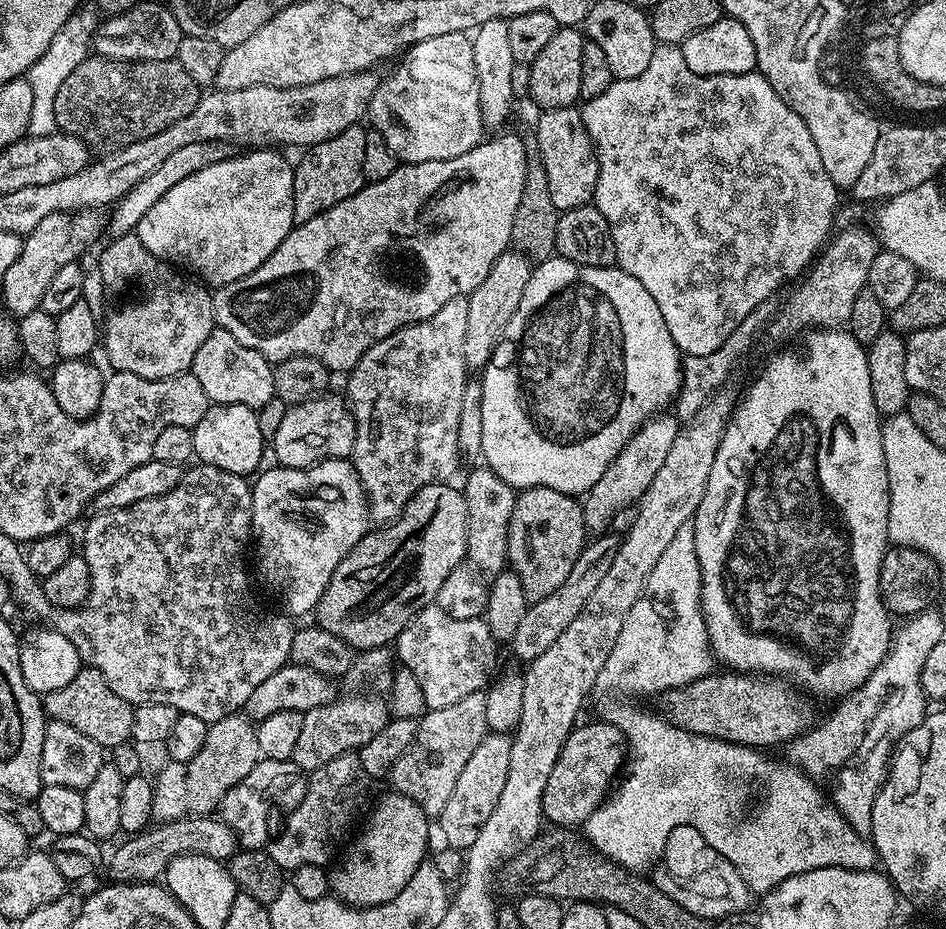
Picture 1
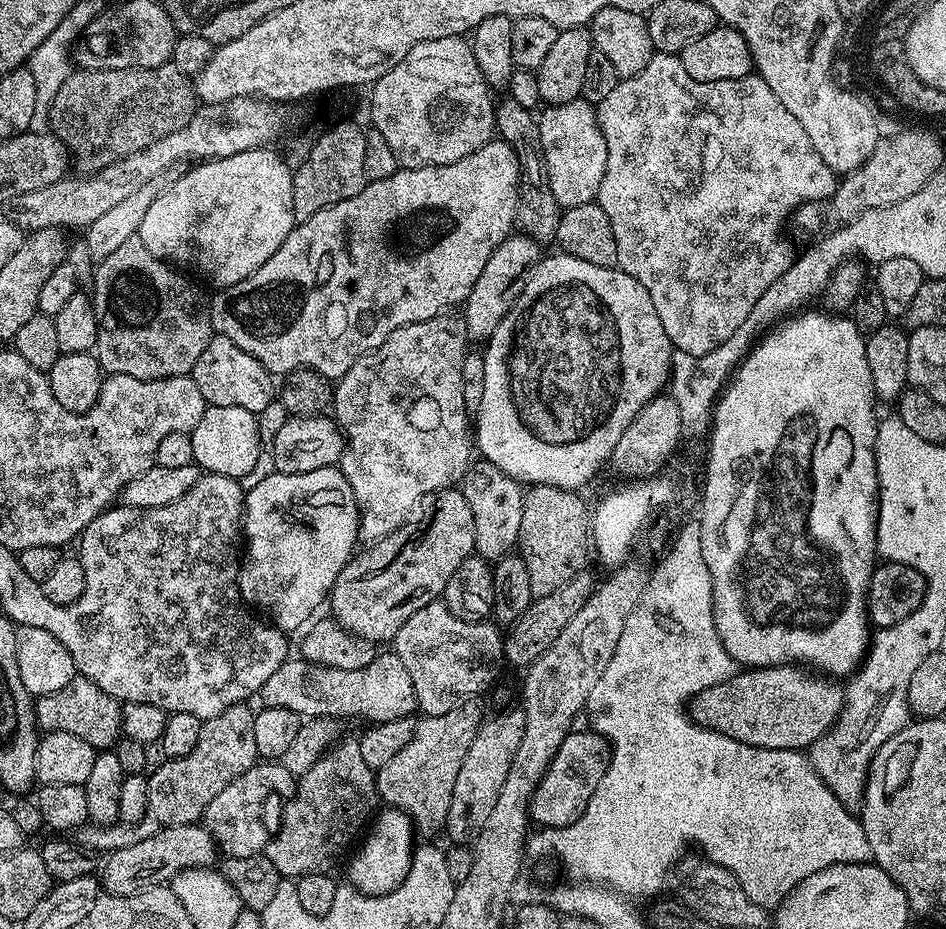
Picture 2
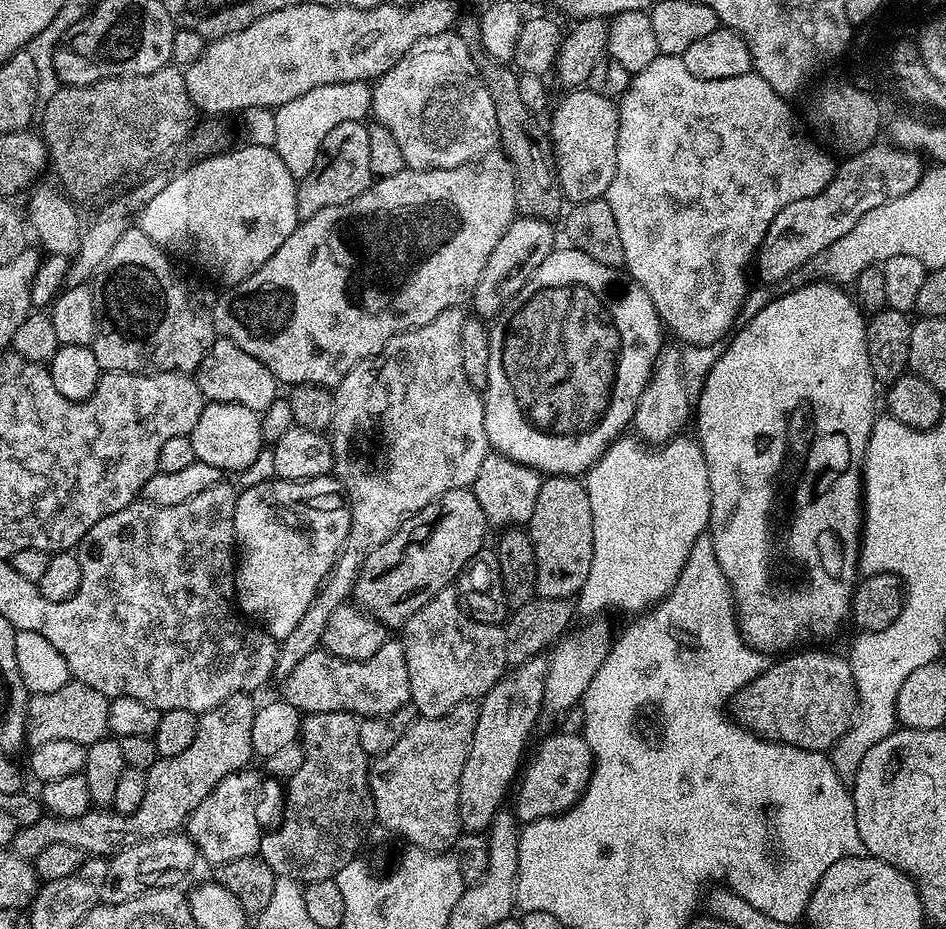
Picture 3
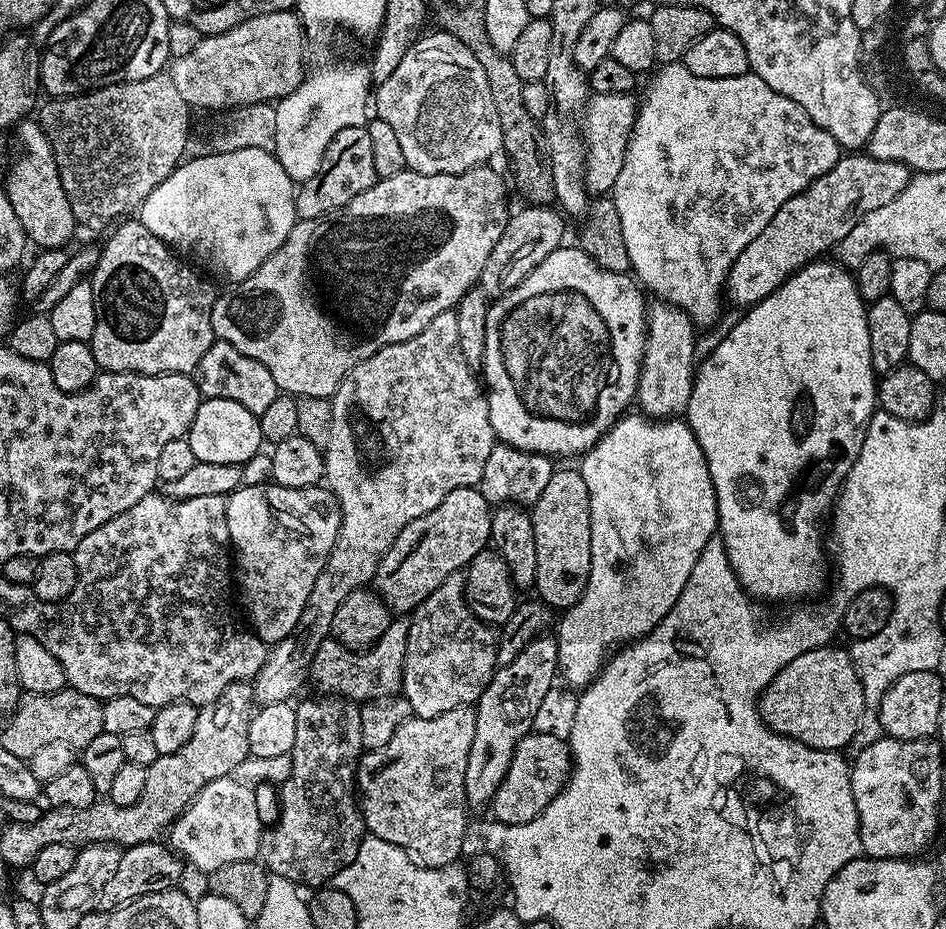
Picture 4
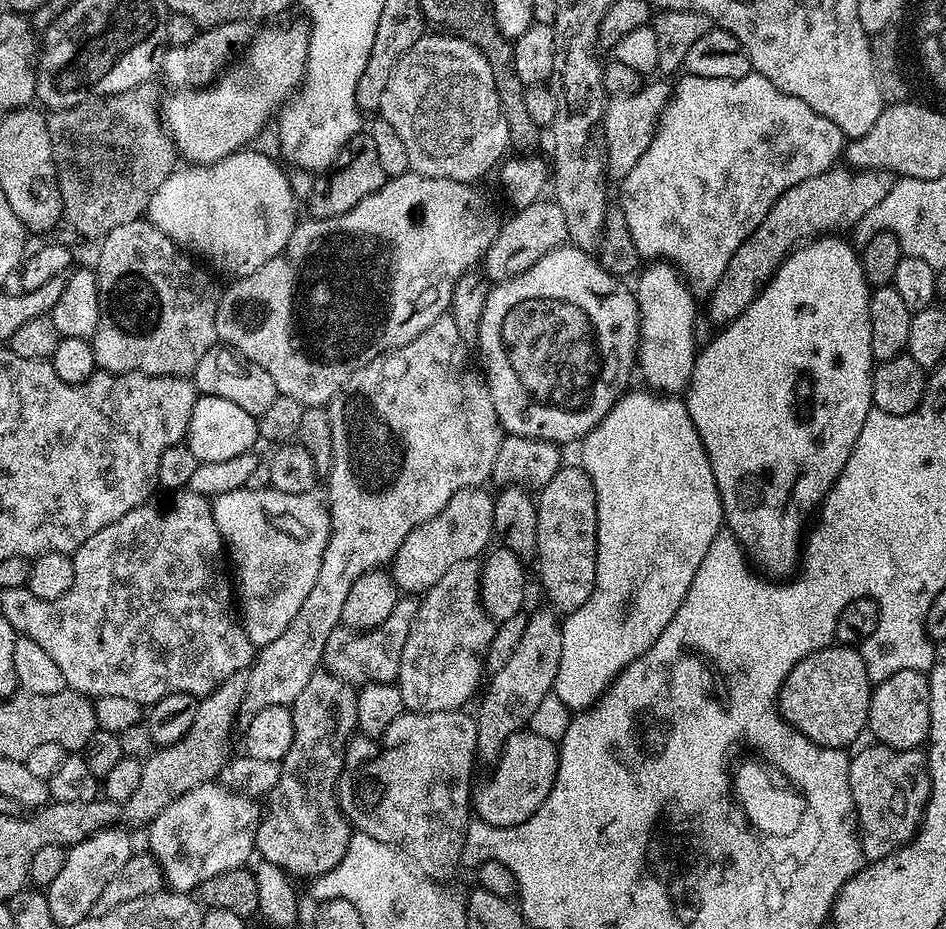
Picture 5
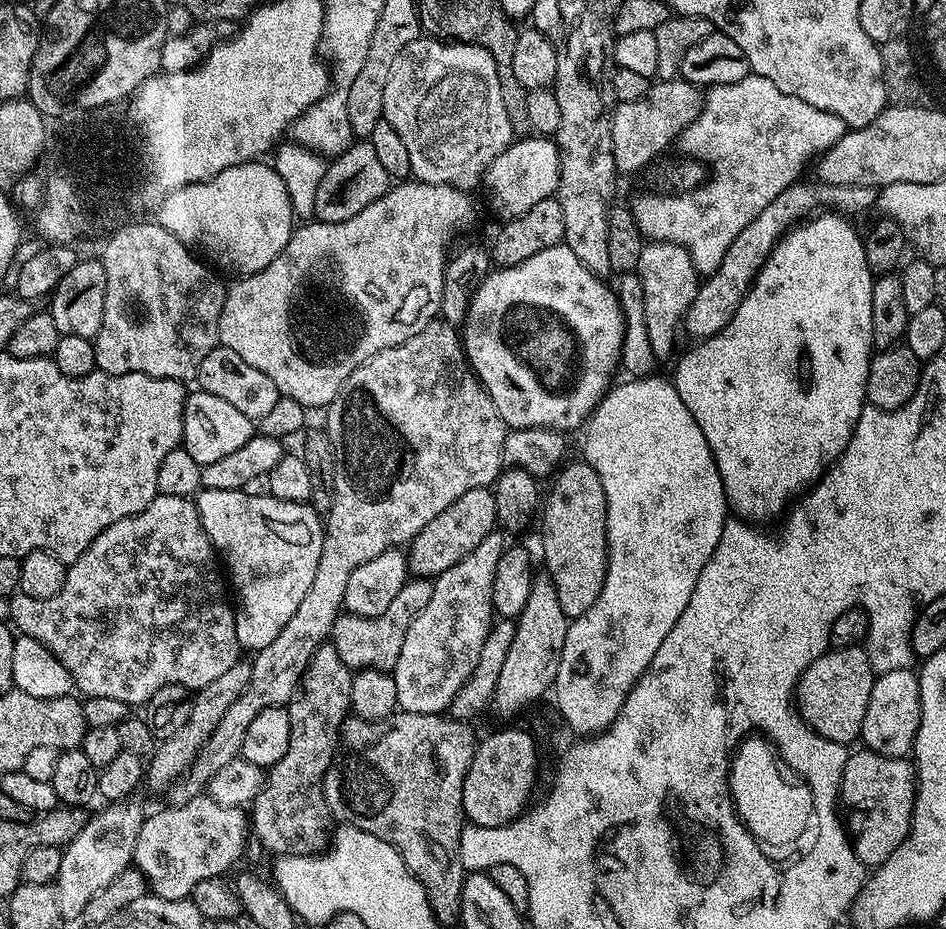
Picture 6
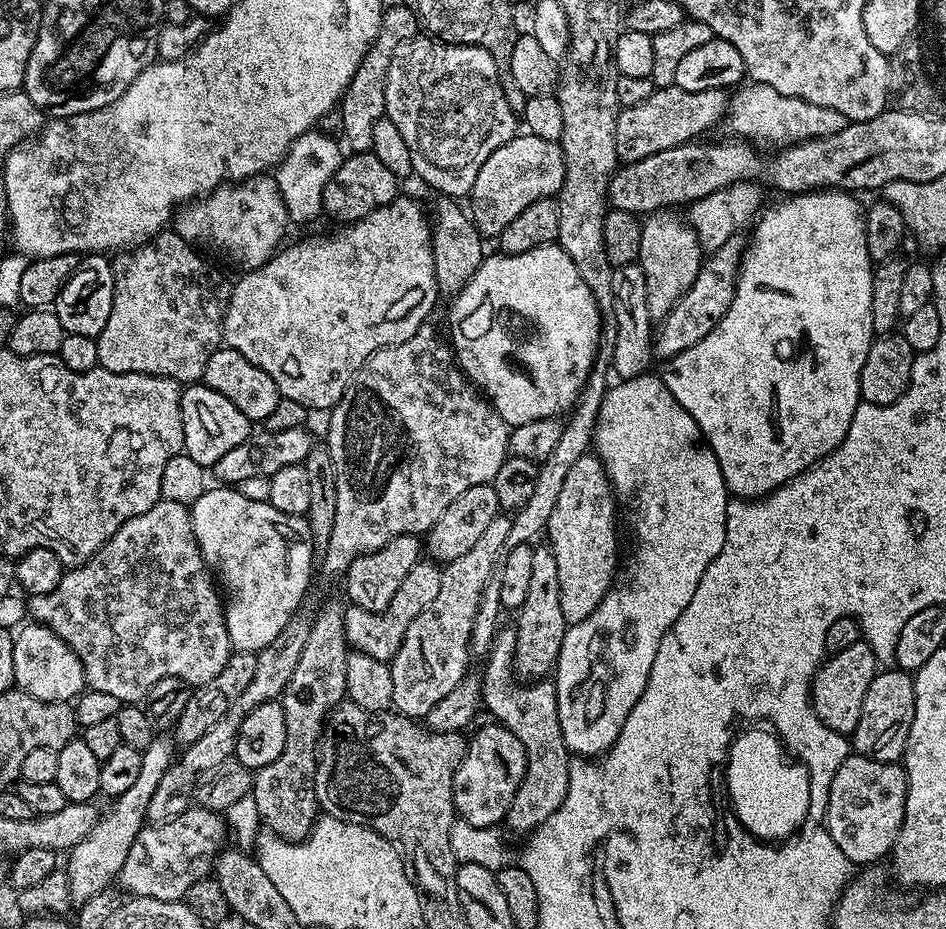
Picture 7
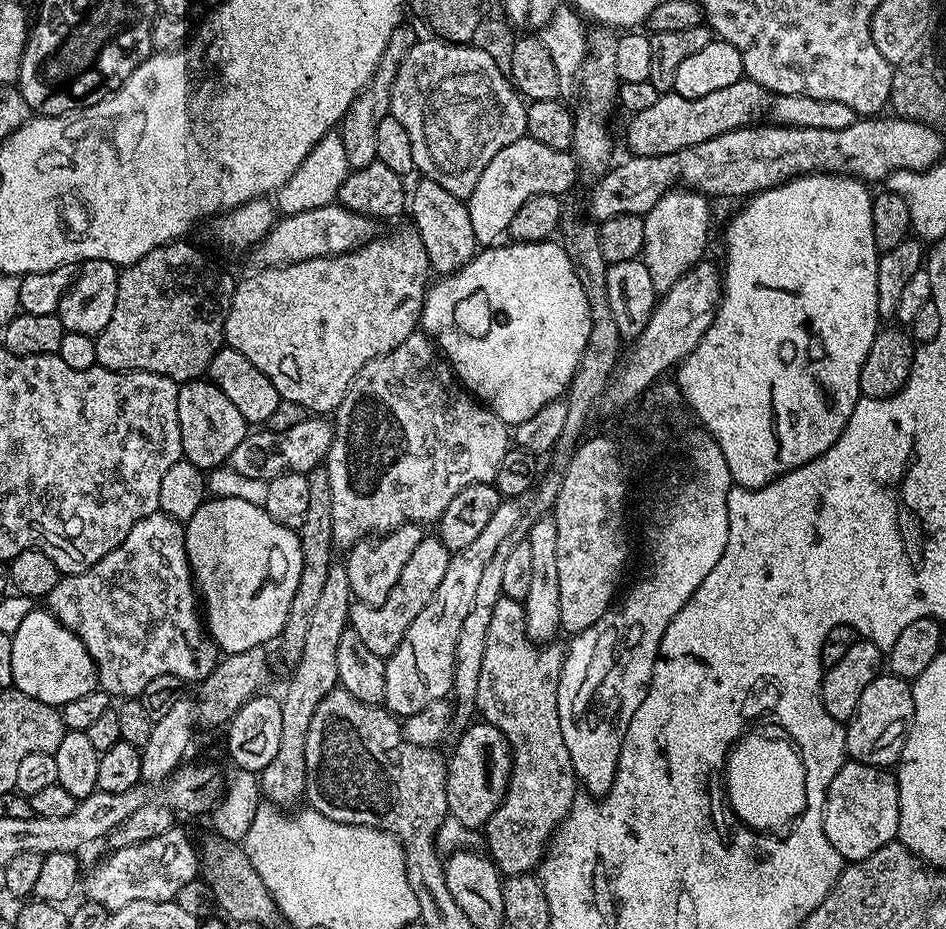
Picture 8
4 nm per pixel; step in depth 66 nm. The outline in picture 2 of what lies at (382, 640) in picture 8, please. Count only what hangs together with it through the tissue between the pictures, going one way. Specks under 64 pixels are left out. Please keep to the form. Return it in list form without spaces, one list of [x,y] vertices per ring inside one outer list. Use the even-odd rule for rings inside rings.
[[[392,650],[382,653],[381,656],[380,653],[373,655],[372,661],[358,670],[324,668],[320,664],[303,658],[289,658],[282,666],[278,666],[278,670],[274,670],[274,674],[270,674],[270,678],[266,678],[266,682],[262,682],[258,693],[259,700],[260,708],[294,710],[304,718],[358,715],[377,724],[390,722],[394,718],[406,718],[417,711],[414,682],[410,678],[410,670],[402,666],[402,658],[398,658],[395,651]]]

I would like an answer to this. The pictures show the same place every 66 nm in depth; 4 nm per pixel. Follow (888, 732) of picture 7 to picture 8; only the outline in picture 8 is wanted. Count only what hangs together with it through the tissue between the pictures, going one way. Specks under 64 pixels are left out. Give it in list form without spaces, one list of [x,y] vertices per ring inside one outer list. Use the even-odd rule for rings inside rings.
[[[891,674],[874,677],[870,686],[862,690],[858,706],[846,724],[846,753],[851,759],[875,768],[895,765],[902,754],[902,746],[908,737],[914,718],[914,698],[909,681]]]

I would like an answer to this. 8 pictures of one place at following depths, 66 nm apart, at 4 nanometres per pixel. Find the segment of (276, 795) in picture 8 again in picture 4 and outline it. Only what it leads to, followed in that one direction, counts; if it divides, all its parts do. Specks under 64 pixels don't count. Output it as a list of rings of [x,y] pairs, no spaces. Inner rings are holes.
[[[316,694],[313,700],[304,700],[295,705],[298,723],[294,733],[294,746],[290,753],[292,765],[290,778],[279,785],[280,817],[273,828],[265,827],[260,833],[259,863],[269,873],[290,878],[297,886],[309,884],[315,890],[327,885],[348,863],[357,859],[362,847],[360,839],[366,836],[364,815],[360,812],[356,791],[356,770],[358,757],[365,751],[362,742],[362,718],[360,704],[342,696]]]

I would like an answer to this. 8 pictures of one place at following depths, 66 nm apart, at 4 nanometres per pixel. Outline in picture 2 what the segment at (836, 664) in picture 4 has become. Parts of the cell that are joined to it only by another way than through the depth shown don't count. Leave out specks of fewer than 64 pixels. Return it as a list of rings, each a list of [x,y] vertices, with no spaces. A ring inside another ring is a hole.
[[[779,664],[773,668],[748,668],[737,671],[721,684],[711,684],[691,701],[690,715],[701,728],[712,728],[743,744],[764,747],[808,750],[812,743],[822,738],[836,724],[844,708],[845,689],[835,679],[825,678],[815,671],[795,664]]]

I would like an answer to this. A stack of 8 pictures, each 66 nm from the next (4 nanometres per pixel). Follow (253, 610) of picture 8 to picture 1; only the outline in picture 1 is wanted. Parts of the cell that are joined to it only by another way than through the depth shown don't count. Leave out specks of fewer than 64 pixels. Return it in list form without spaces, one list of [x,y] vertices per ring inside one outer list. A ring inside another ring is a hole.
[[[344,458],[322,460],[309,468],[271,467],[251,485],[254,548],[256,544],[260,572],[280,595],[283,611],[299,618],[315,613],[338,562],[369,531],[368,497],[355,468]]]

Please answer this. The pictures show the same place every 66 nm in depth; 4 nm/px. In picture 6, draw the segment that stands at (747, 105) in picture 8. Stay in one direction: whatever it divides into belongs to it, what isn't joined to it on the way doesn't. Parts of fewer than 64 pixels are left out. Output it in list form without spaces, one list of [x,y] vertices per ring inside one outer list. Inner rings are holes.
[[[679,78],[660,80],[649,87],[648,92],[634,102],[620,102],[615,105],[612,113],[612,145],[614,146],[614,162],[617,173],[640,172],[655,156],[667,150],[668,144],[677,141],[680,131],[684,129],[700,112],[702,92],[697,85]]]

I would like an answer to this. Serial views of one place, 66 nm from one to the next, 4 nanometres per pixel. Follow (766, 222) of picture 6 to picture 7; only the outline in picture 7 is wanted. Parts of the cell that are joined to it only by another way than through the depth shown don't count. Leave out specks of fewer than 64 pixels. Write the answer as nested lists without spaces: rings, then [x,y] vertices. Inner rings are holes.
[[[737,234],[722,245],[718,251],[711,253],[701,263],[698,270],[698,278],[694,278],[694,284],[672,309],[665,320],[659,321],[654,332],[654,352],[657,357],[671,358],[682,354],[682,350],[690,350],[710,330],[718,326],[718,322],[730,310],[730,302],[736,297],[736,274],[740,271],[740,265],[744,258],[746,240],[743,235]]]

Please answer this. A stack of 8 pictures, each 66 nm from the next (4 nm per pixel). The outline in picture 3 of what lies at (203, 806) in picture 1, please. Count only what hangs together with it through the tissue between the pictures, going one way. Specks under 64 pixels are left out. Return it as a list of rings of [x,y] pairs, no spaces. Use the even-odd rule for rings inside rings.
[[[235,692],[209,712],[199,713],[198,734],[194,734],[194,742],[190,742],[182,754],[174,754],[174,758],[159,757],[154,766],[148,768],[146,794],[142,806],[138,806],[134,814],[124,816],[111,810],[93,810],[82,814],[82,818],[58,818],[46,814],[34,822],[34,826],[17,827],[11,851],[32,862],[42,850],[46,850],[46,846],[63,842],[66,846],[78,846],[78,850],[89,857],[111,858],[124,848],[155,836],[165,836],[187,825],[189,814],[199,806],[202,798],[206,798],[206,794],[210,794],[210,790],[214,790],[214,786],[218,786],[218,782],[222,782],[222,778],[226,778],[226,774],[249,767],[248,759],[254,756],[250,729],[254,726],[258,707],[257,701],[252,699],[249,693]]]

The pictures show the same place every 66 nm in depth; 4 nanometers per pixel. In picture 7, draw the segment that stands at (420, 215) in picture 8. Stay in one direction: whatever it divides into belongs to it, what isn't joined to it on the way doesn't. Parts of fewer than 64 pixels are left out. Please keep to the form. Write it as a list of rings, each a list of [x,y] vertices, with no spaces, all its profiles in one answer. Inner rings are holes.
[[[437,195],[436,201],[433,202],[432,208],[430,204],[430,223],[432,225],[432,257],[434,258],[434,278],[436,279],[436,291],[441,297],[451,298],[456,296],[466,286],[466,282],[470,282],[470,278],[474,278],[474,274],[478,270],[478,266],[482,266],[486,255],[485,237],[481,236],[476,229],[475,222],[469,213],[459,208],[457,201],[450,196]]]

